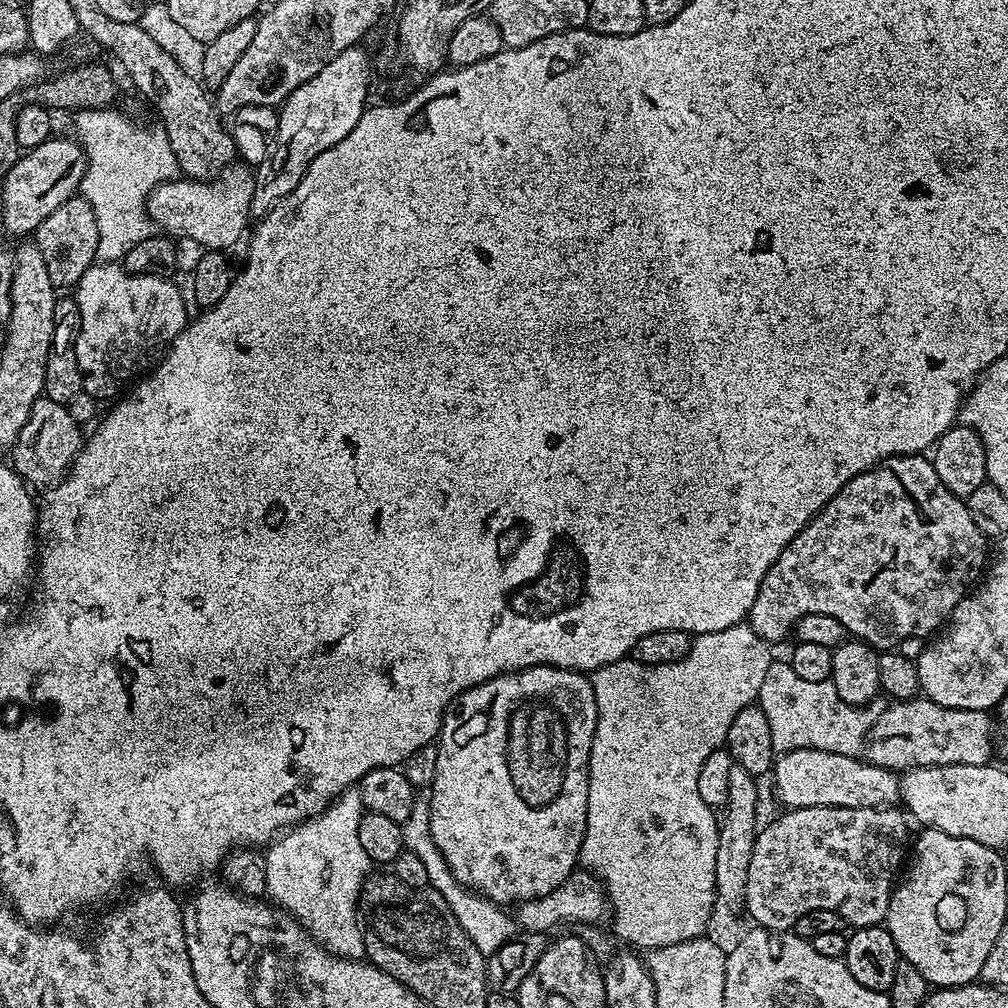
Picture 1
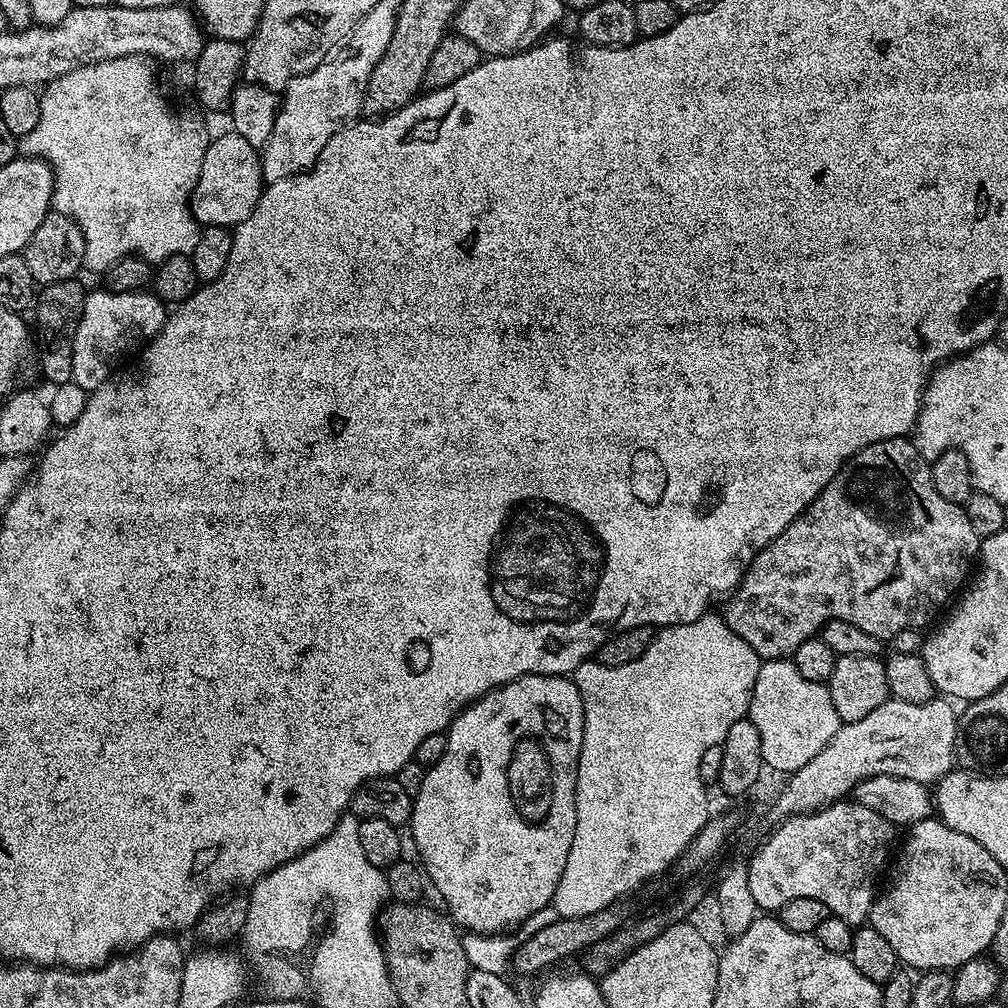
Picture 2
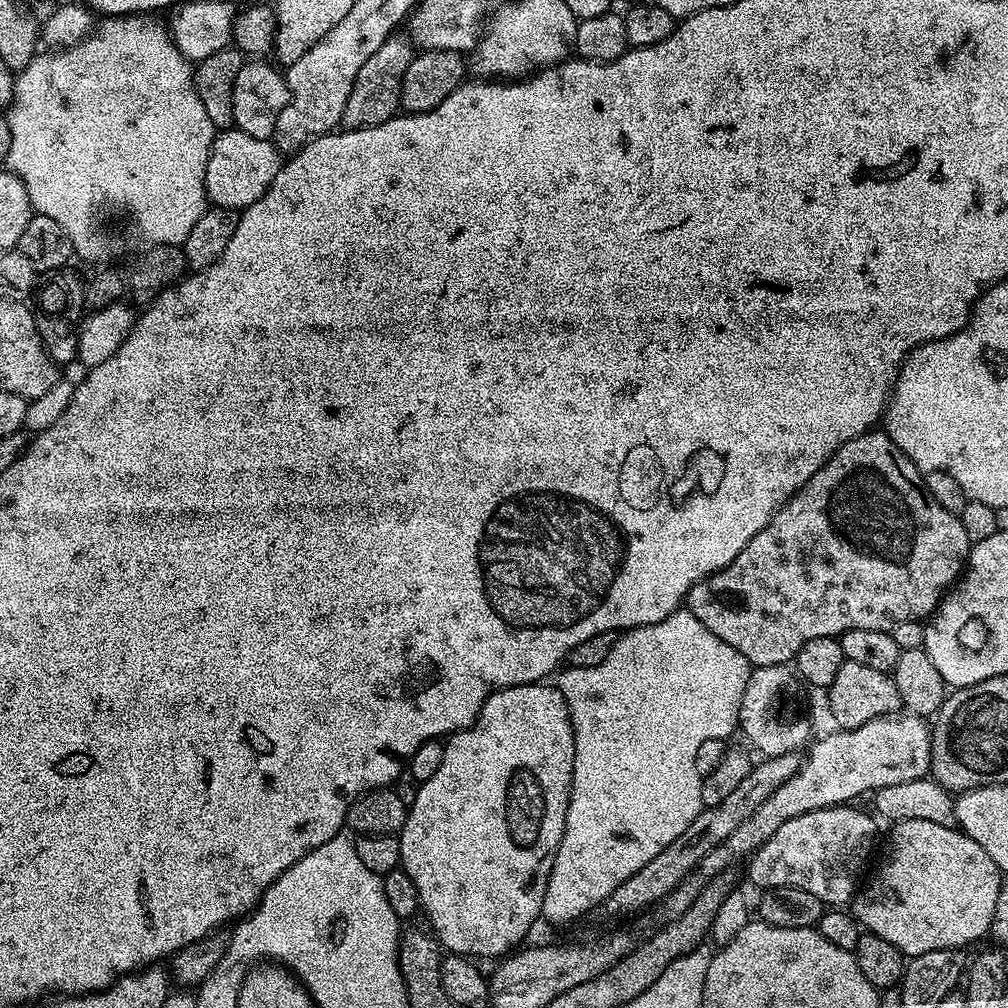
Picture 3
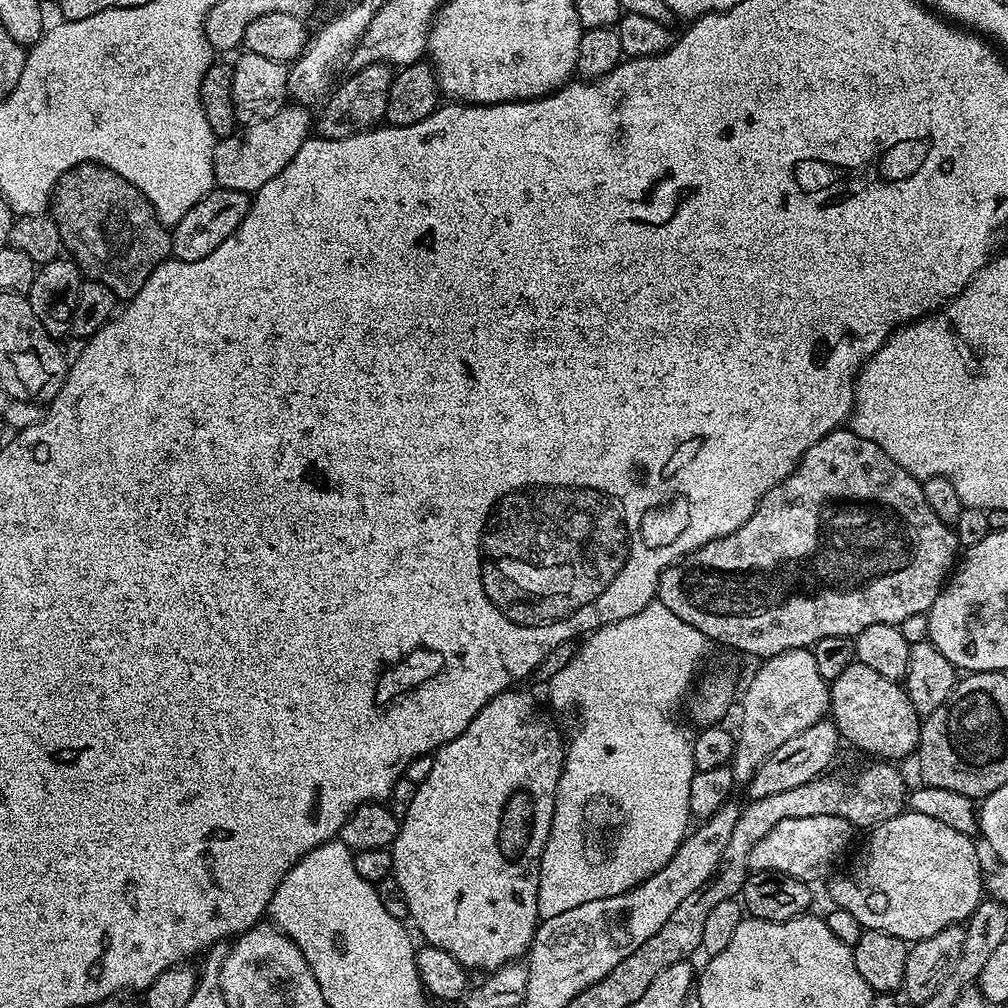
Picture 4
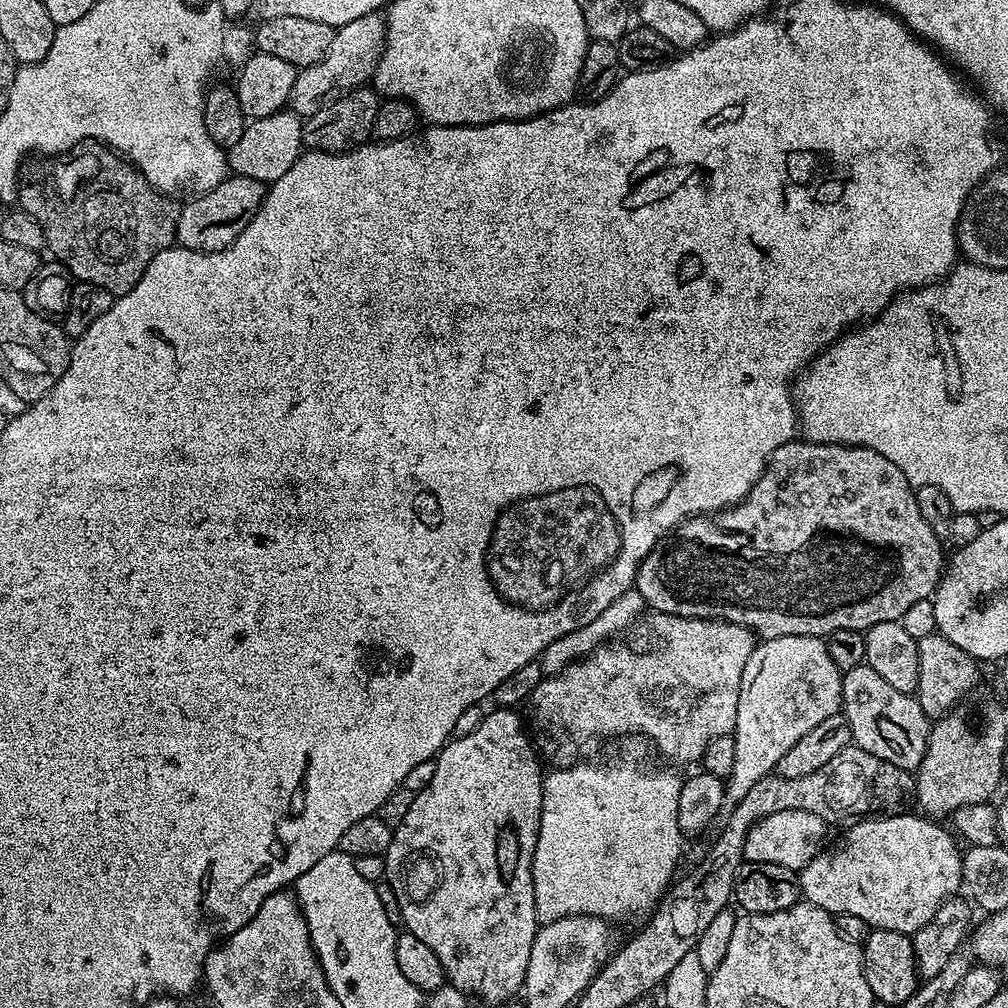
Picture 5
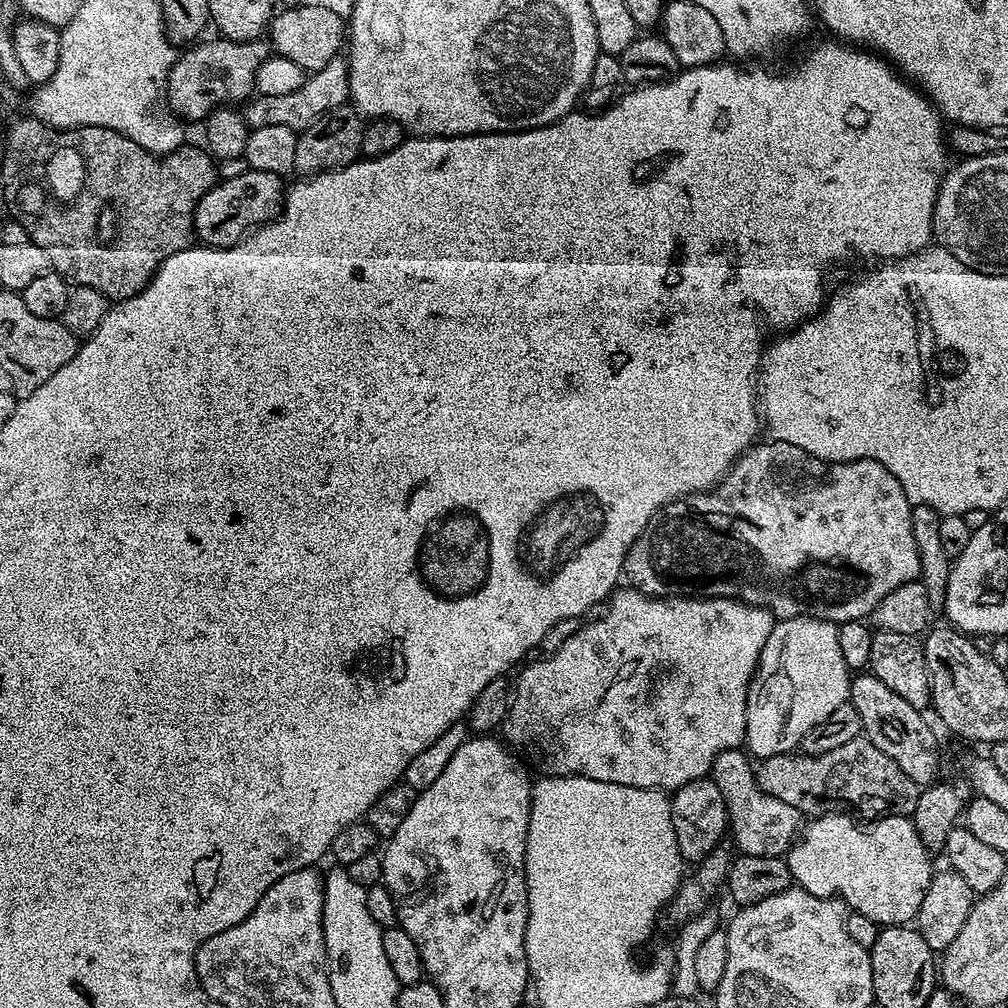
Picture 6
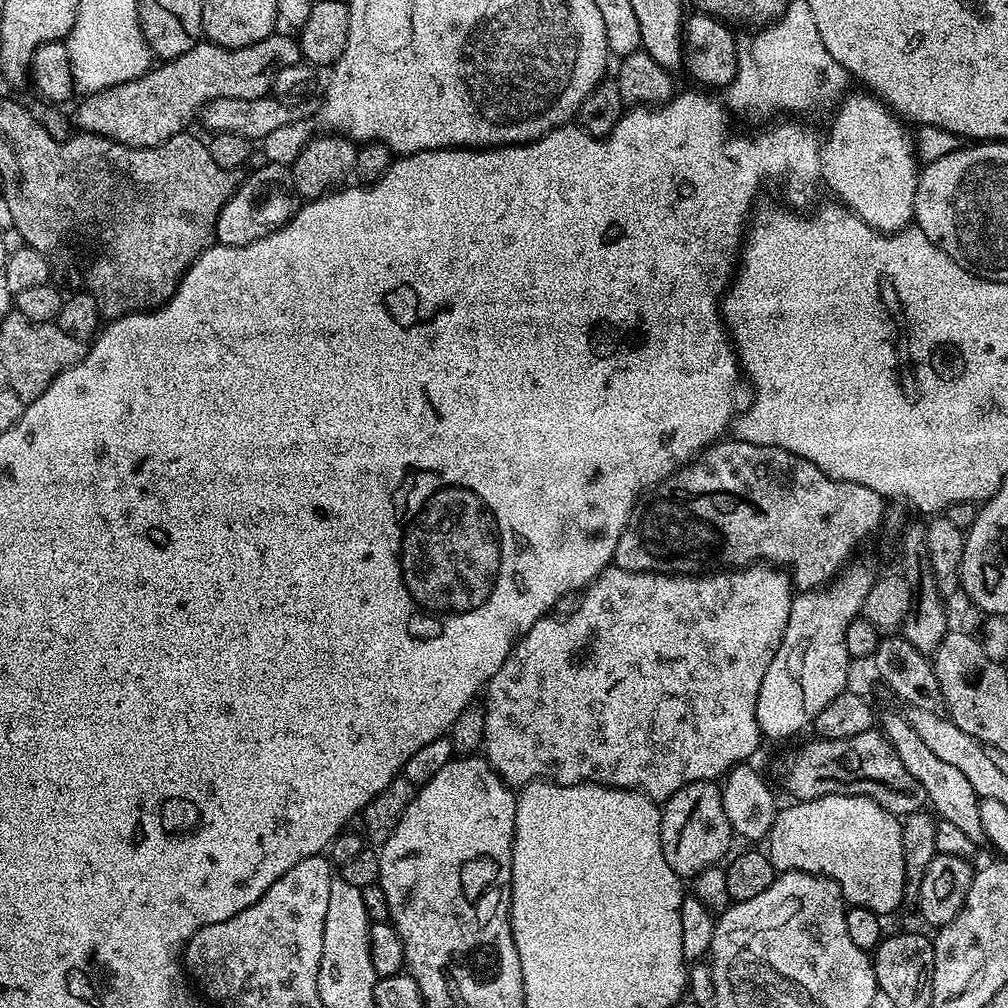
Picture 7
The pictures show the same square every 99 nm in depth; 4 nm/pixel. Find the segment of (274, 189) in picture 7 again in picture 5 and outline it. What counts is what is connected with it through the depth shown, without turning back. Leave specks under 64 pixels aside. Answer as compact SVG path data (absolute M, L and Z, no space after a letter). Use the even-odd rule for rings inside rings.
M235 174L229 175L214 190L199 193L187 205L181 207L178 226L176 227L176 244L195 252L221 252L226 246L246 230L246 226L256 216L262 206L266 186L261 180L246 178Z

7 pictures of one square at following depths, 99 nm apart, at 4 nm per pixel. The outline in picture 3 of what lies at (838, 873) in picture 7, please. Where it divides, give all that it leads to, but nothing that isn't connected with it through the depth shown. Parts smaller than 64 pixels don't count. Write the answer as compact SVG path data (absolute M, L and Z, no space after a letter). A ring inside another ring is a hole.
M902 820L893 828L888 857L850 905L861 929L886 938L908 958L947 948L964 950L967 944L987 937L1002 883L994 858L959 827Z

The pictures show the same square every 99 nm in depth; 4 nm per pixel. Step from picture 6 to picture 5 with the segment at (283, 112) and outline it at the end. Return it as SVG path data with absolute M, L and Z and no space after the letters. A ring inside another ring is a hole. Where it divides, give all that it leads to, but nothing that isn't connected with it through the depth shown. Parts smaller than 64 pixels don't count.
M371 12L362 18L354 18L354 22L346 22L346 26L335 29L332 33L330 50L326 50L324 59L310 66L299 69L294 78L294 90L290 94L288 104L297 117L307 118L318 114L330 102L339 96L351 92L361 82L373 75L380 53L384 51L386 20L380 12Z

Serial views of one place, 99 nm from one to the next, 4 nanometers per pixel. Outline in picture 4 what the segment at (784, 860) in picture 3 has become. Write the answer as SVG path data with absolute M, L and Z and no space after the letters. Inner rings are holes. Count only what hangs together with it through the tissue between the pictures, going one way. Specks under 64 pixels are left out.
M814 814L810 818L786 818L788 824L778 822L780 828L774 826L776 832L770 830L762 842L758 842L760 848L754 846L748 855L748 866L752 872L777 872L786 874L790 878L798 878L815 882L820 880L836 864L836 859L852 844L852 832L854 826L846 822L846 818L838 818L830 814ZM776 856L792 856L788 860L788 868L780 868L780 864L756 864L756 860L776 860Z

